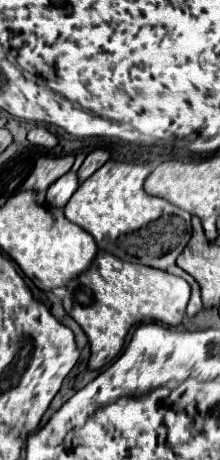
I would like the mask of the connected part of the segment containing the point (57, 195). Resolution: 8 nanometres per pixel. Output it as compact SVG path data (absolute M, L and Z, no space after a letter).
M76 172L64 174L64 178L58 178L46 192L46 204L50 208L64 208L64 204L70 200L70 196L78 188L78 176Z

